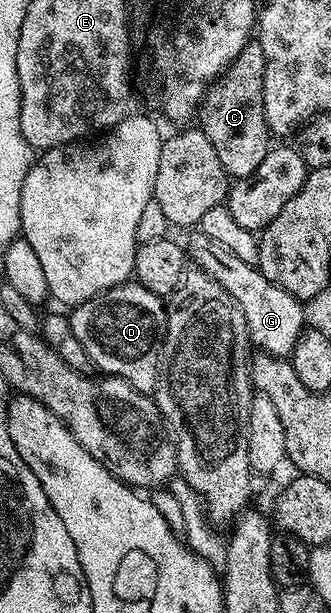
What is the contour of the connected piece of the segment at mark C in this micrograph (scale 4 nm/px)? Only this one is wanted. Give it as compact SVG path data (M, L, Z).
M249 42L233 58L233 62L211 81L197 113L198 127L209 138L213 150L228 177L238 178L253 174L269 151L267 119L263 109L265 86L265 54L257 42Z

